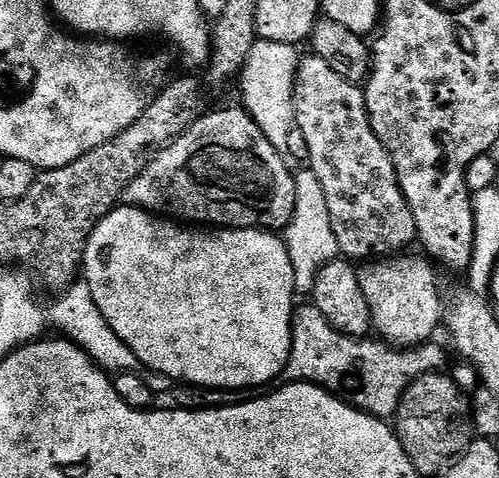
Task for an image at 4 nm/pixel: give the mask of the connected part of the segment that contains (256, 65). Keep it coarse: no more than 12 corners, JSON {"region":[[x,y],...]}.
{"region":[[257,39],[243,107],[273,142],[296,119],[297,45]]}

